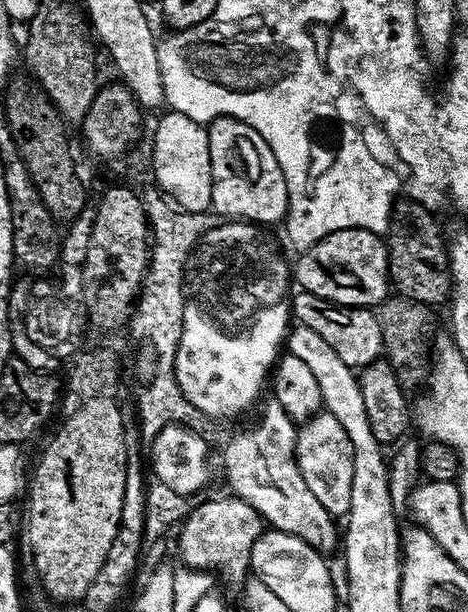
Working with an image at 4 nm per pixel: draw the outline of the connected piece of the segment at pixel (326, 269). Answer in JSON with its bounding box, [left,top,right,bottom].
[291,227,390,309]

